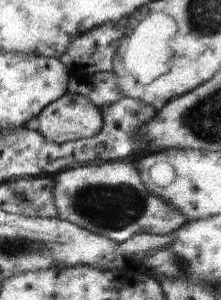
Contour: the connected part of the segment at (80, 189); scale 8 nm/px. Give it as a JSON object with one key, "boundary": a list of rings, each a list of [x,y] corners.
{"boundary":[[[115,160],[83,164],[61,170],[53,178],[58,217],[115,243],[123,243],[135,234],[164,236],[189,222],[175,206],[153,195],[145,187],[139,170],[130,163]]]}

